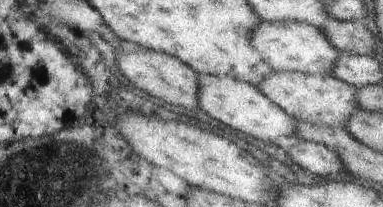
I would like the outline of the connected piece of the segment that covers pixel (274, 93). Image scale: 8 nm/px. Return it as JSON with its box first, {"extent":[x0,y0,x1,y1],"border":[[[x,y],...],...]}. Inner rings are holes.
{"extent":[257,71,358,126],"border":[[[272,71],[257,88],[295,120],[304,120],[315,126],[344,126],[346,120],[358,108],[355,100],[356,87],[330,74],[318,75],[300,72]]]}

